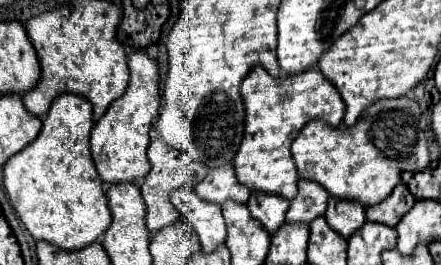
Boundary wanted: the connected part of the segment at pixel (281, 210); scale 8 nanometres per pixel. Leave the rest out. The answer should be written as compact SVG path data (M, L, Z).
M252 191L248 199L248 209L252 217L258 219L270 233L274 233L284 223L284 215L288 207L290 207L288 199L282 199L272 193Z

